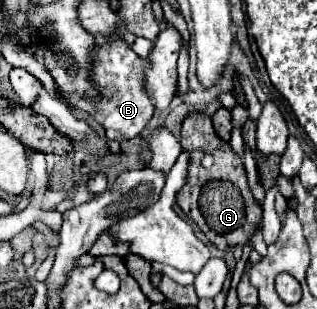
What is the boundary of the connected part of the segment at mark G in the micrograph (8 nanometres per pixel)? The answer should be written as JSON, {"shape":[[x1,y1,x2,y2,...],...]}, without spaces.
{"shape":[[189,113,181,129,181,145,191,155,189,181,177,193,177,205,187,217,191,217,207,239,219,249,233,245,247,245,261,223,261,205,255,201,243,159,231,151,231,147,215,133,211,117,205,113]]}

